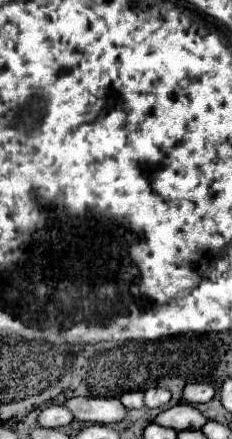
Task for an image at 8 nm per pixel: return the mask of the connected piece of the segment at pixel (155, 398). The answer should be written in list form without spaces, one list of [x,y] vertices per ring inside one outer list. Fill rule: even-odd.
[[[153,387],[153,389],[147,389],[145,391],[145,407],[147,409],[159,409],[159,407],[165,407],[171,399],[171,393],[167,389],[161,389],[161,387]]]

